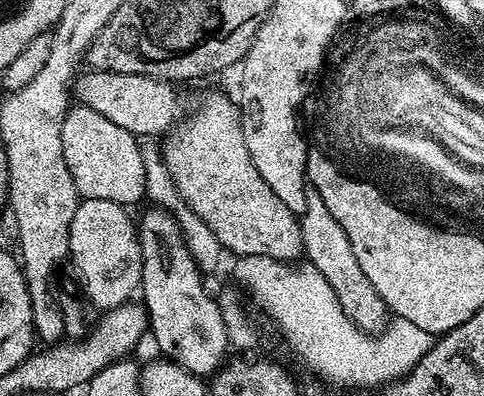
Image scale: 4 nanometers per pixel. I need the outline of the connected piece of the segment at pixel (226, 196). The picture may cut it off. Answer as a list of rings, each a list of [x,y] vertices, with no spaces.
[[[209,94],[202,100],[201,107],[189,119],[187,118],[178,121],[177,125],[168,134],[164,135],[163,142],[165,142],[165,146],[160,147],[161,158],[167,164],[167,172],[171,172],[171,180],[175,180],[175,188],[179,188],[179,196],[183,196],[183,200],[193,209],[195,216],[199,216],[203,220],[203,224],[207,224],[207,228],[211,228],[211,232],[215,232],[221,247],[228,253],[230,250],[233,256],[267,256],[280,262],[296,263],[303,254],[301,223],[298,215],[293,214],[291,208],[287,208],[287,204],[283,204],[283,200],[279,200],[279,196],[275,196],[275,192],[271,192],[267,180],[263,180],[263,176],[259,176],[258,170],[255,169],[255,164],[251,160],[251,152],[247,152],[247,140],[243,140],[240,105],[234,99],[232,102],[225,94]]]

